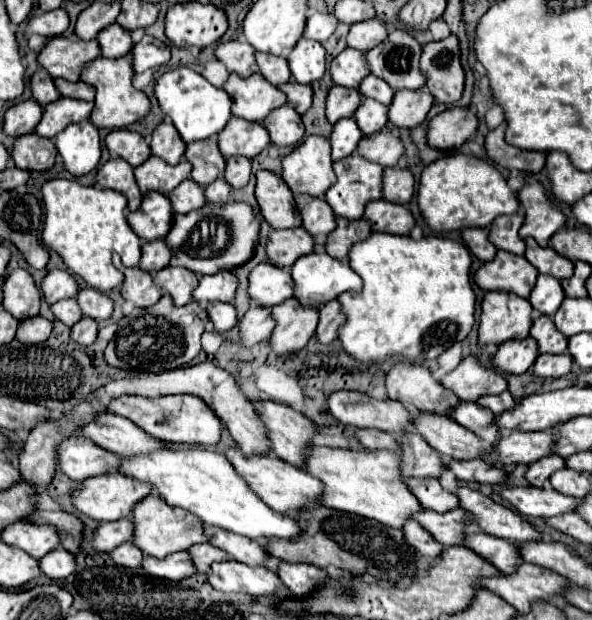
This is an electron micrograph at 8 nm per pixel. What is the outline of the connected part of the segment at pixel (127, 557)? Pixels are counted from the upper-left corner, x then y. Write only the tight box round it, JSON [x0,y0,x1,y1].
[110,543,144,567]

